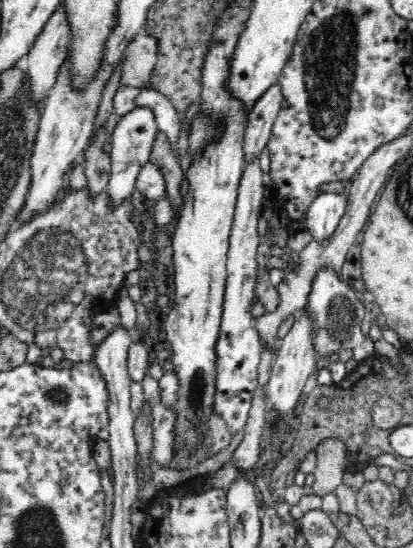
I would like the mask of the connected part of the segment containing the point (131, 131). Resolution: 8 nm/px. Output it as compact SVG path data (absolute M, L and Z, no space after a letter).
M136 106L120 117L120 121L116 124L112 134L112 150L109 153L111 173L107 188L114 205L122 203L135 192L136 178L142 166L149 161L158 131L154 111L147 106Z

